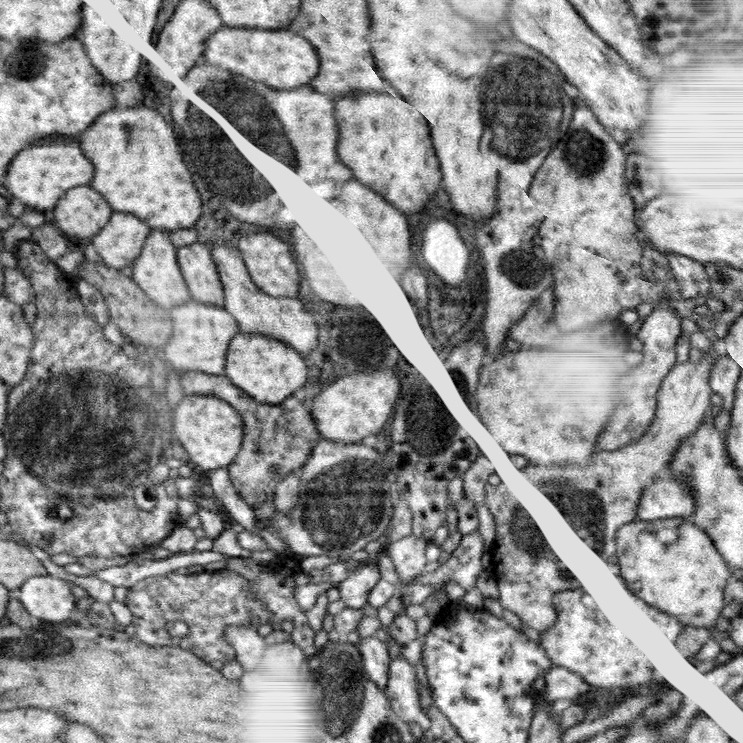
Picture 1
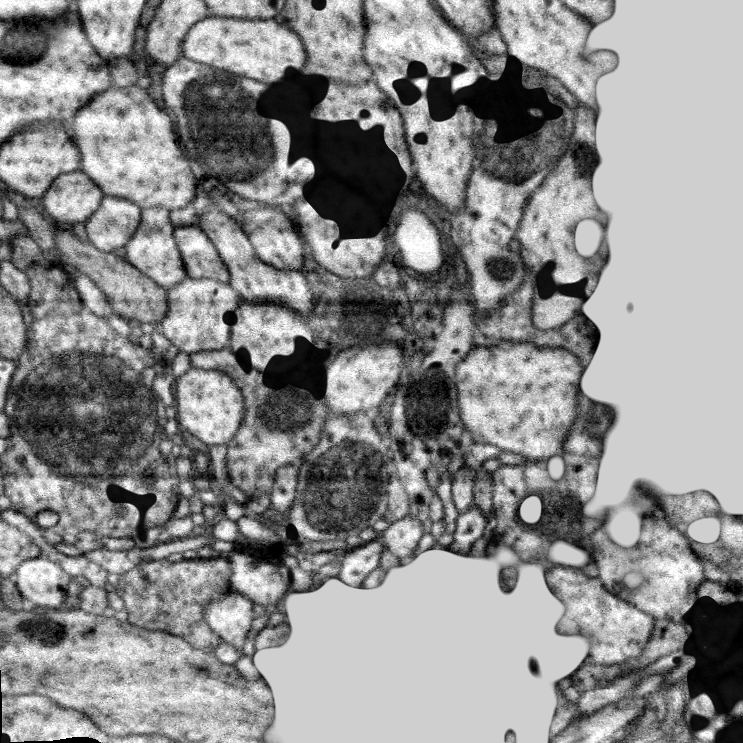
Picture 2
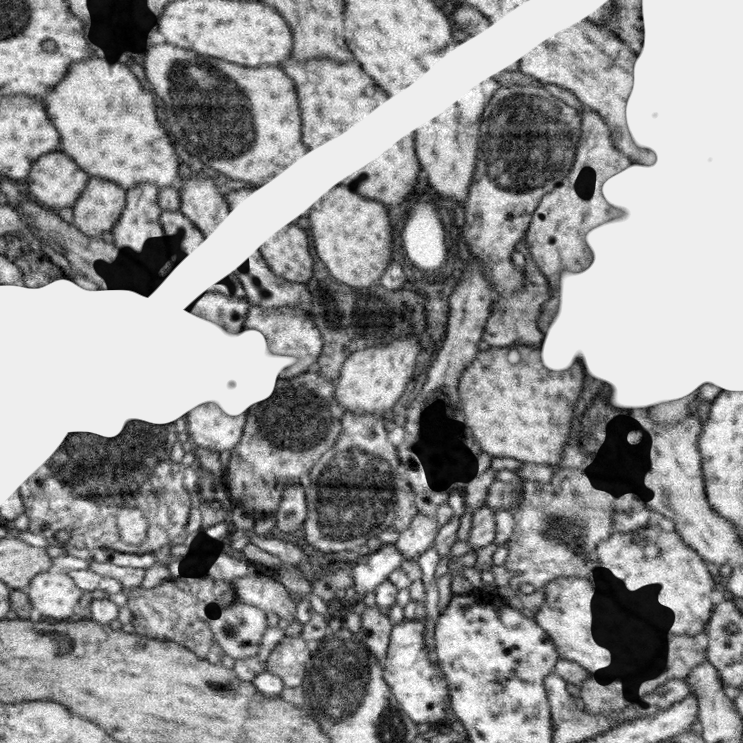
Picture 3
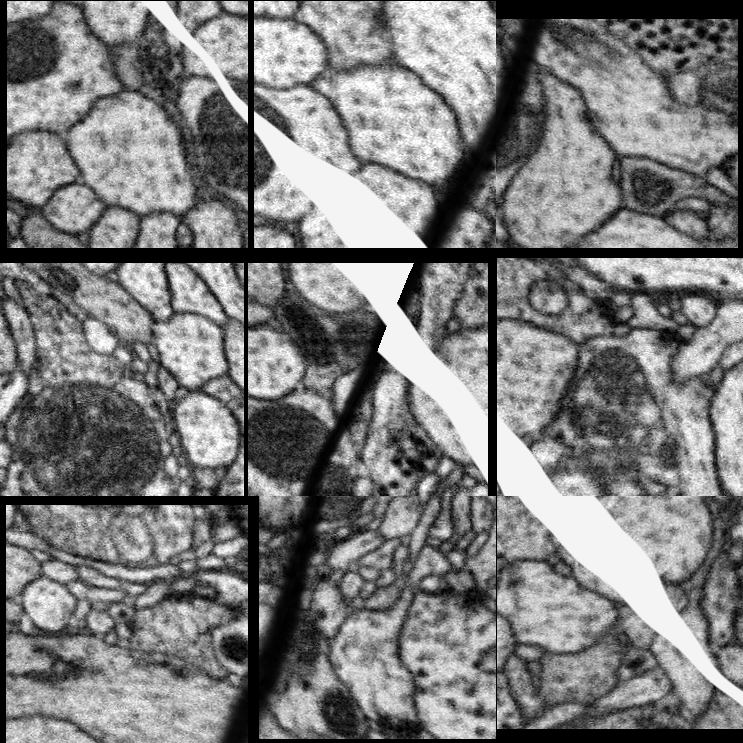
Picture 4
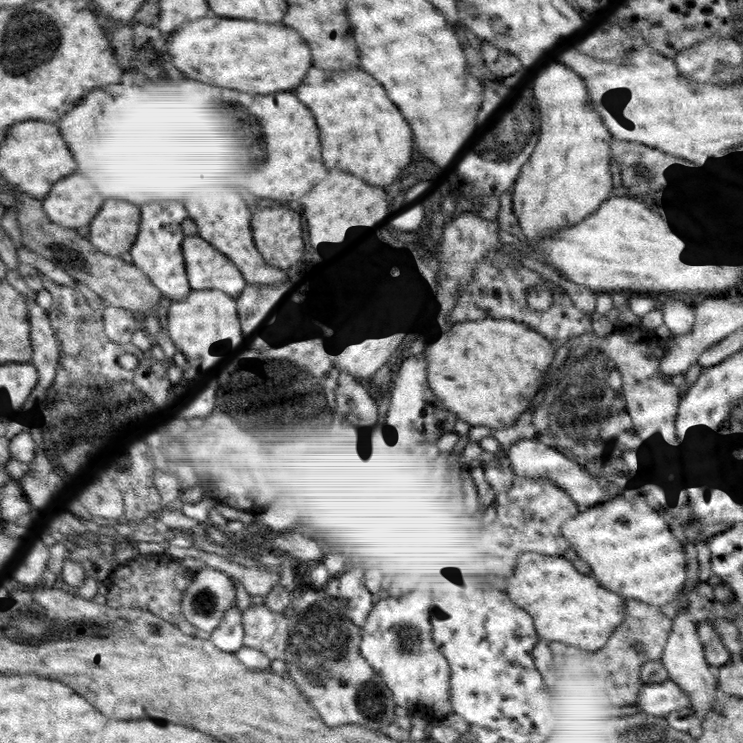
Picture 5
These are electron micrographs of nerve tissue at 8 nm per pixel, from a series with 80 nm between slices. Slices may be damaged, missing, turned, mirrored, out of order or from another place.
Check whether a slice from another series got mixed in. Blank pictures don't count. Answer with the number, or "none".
none

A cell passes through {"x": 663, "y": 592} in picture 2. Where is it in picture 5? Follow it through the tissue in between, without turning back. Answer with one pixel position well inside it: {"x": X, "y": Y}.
{"x": 630, "y": 550}

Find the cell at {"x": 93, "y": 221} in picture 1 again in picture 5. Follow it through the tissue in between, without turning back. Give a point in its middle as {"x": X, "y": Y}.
{"x": 77, "y": 202}

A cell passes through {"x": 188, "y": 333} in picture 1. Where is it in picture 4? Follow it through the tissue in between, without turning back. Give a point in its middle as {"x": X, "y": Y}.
{"x": 192, "y": 350}

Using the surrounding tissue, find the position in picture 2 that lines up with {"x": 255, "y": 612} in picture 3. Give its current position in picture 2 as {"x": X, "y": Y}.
{"x": 241, "y": 595}

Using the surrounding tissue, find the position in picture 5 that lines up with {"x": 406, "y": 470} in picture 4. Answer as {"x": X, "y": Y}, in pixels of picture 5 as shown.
{"x": 422, "y": 439}

